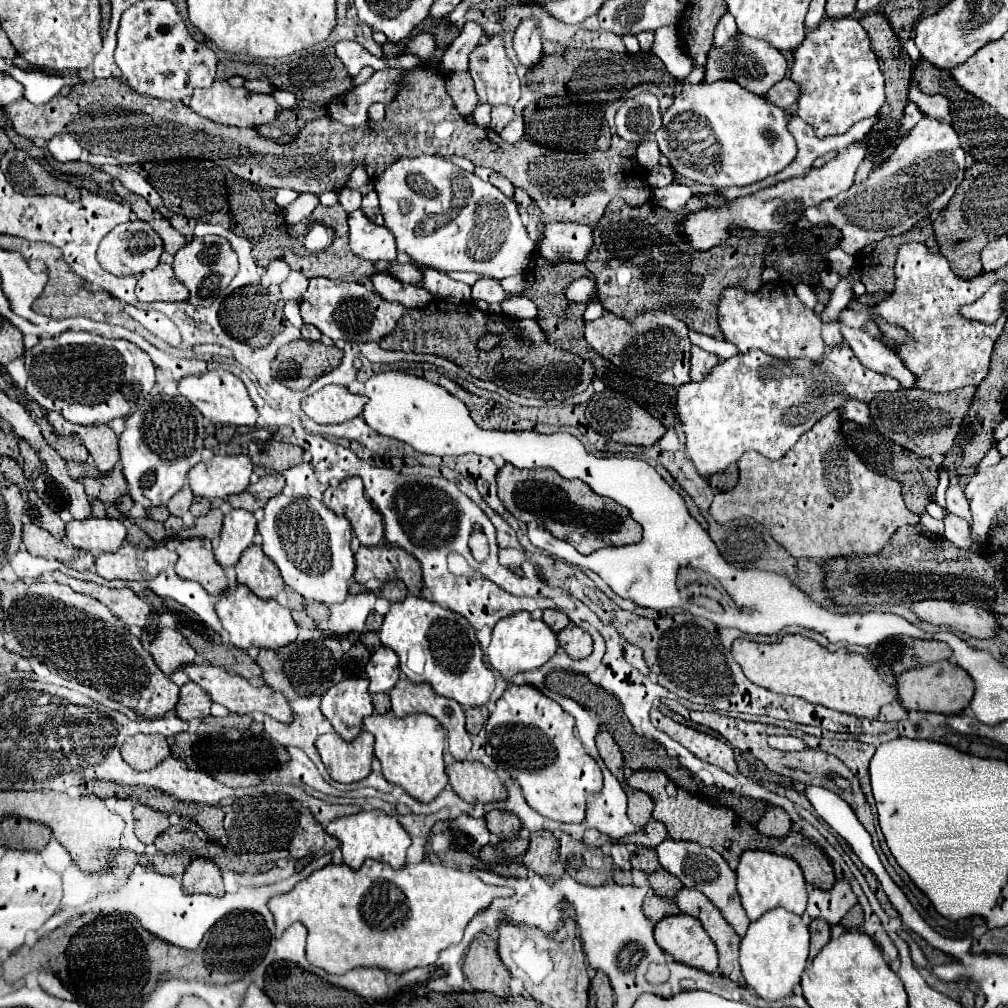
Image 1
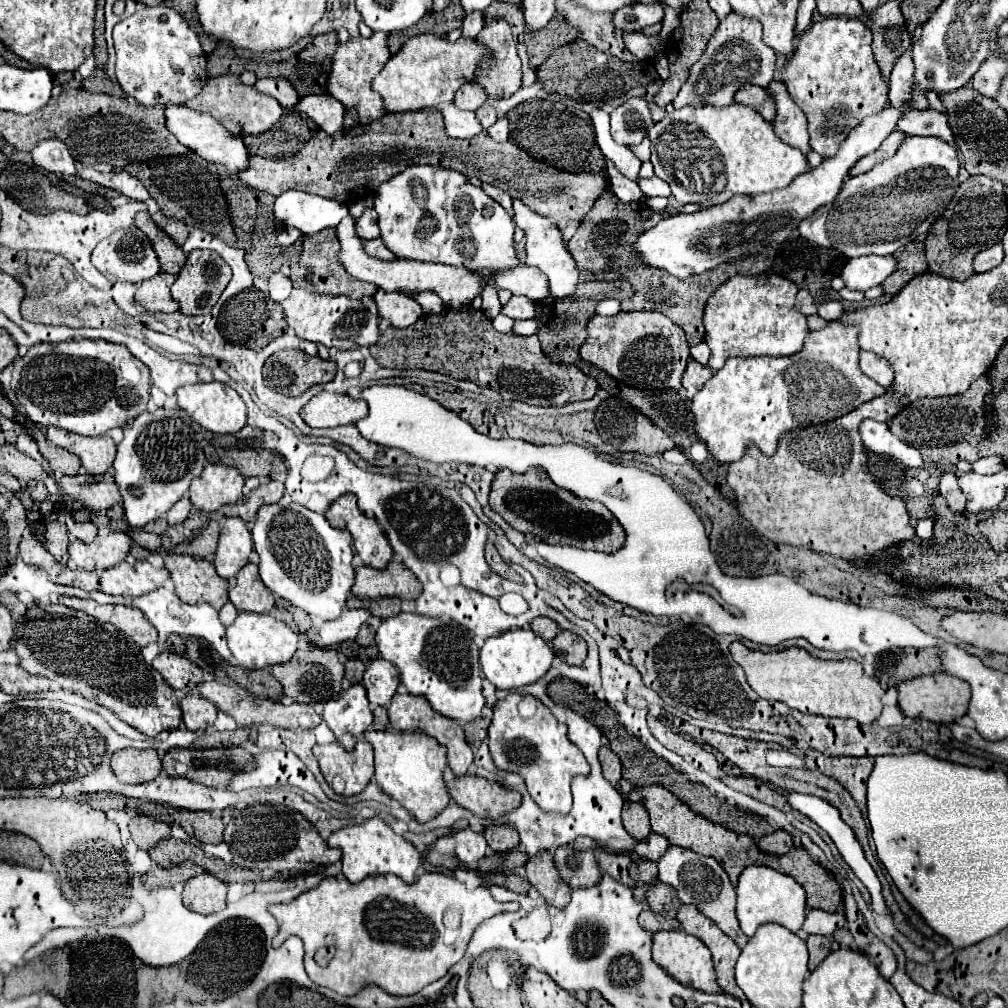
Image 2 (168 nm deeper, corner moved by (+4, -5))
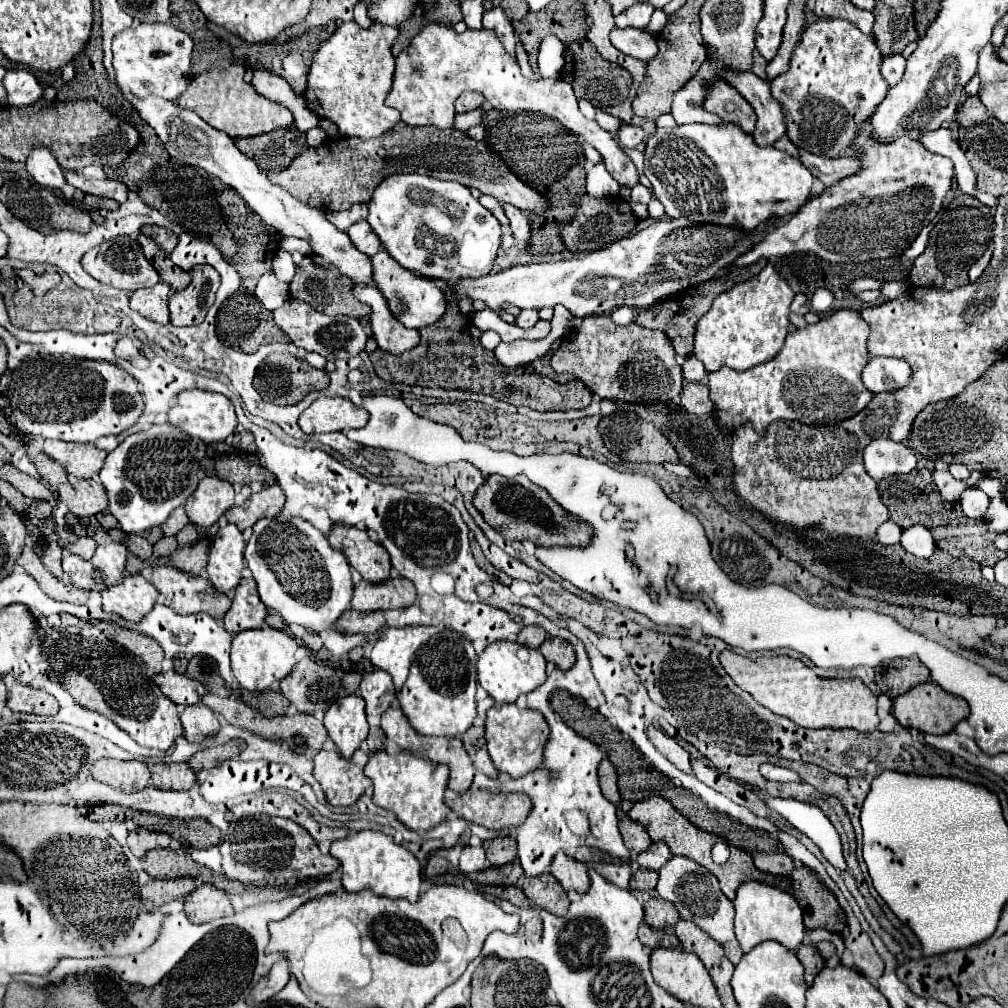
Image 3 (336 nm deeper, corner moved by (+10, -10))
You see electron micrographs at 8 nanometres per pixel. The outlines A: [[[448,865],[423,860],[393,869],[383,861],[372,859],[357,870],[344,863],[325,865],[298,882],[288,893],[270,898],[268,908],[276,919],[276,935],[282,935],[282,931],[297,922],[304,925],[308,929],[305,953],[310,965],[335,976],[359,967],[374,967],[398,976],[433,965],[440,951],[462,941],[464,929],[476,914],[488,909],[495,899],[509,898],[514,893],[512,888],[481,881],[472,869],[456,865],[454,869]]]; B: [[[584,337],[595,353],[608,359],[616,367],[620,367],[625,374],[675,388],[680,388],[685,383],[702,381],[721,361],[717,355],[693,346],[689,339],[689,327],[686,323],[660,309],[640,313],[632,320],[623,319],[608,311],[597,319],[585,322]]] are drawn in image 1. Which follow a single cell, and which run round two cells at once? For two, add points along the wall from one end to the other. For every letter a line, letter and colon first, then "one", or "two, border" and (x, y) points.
A: one
B: two, border (692, 345), (689, 359), (689, 378), (691, 381)

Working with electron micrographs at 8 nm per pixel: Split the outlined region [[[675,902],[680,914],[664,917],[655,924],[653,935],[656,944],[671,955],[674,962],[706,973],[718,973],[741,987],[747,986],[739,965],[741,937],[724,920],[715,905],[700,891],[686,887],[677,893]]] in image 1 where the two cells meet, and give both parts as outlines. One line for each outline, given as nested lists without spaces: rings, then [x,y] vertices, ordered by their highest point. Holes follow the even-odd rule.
[[[683,887],[675,897],[680,914],[697,917],[714,942],[719,957],[719,972],[741,987],[747,986],[739,965],[741,937],[722,917],[720,911],[706,895],[692,888]]]
[[[683,914],[664,917],[659,923],[655,924],[653,935],[656,944],[663,949],[663,952],[671,955],[674,962],[710,974],[719,972],[719,957],[716,947],[697,917]]]

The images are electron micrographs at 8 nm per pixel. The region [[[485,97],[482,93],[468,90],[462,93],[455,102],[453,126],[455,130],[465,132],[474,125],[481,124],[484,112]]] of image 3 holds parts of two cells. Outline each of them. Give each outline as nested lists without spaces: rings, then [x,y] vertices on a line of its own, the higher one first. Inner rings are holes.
[[[468,90],[462,93],[455,102],[455,113],[467,113],[484,107],[485,97],[482,93]]]
[[[484,107],[467,113],[455,113],[453,126],[455,130],[465,132],[474,125],[481,124]]]

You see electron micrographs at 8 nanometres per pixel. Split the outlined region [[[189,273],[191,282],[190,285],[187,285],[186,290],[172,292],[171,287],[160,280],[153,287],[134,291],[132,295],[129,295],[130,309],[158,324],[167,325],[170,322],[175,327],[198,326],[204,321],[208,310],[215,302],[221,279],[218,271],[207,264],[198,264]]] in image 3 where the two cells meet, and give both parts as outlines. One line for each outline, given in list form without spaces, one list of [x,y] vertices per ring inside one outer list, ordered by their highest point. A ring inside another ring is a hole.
[[[198,264],[189,271],[191,282],[186,290],[172,292],[169,298],[169,322],[175,327],[198,326],[206,318],[208,310],[215,302],[215,295],[220,288],[220,275],[214,267],[207,264]]]
[[[160,280],[153,287],[138,289],[129,295],[129,307],[146,319],[167,325],[169,323],[168,303],[171,293],[171,287]]]

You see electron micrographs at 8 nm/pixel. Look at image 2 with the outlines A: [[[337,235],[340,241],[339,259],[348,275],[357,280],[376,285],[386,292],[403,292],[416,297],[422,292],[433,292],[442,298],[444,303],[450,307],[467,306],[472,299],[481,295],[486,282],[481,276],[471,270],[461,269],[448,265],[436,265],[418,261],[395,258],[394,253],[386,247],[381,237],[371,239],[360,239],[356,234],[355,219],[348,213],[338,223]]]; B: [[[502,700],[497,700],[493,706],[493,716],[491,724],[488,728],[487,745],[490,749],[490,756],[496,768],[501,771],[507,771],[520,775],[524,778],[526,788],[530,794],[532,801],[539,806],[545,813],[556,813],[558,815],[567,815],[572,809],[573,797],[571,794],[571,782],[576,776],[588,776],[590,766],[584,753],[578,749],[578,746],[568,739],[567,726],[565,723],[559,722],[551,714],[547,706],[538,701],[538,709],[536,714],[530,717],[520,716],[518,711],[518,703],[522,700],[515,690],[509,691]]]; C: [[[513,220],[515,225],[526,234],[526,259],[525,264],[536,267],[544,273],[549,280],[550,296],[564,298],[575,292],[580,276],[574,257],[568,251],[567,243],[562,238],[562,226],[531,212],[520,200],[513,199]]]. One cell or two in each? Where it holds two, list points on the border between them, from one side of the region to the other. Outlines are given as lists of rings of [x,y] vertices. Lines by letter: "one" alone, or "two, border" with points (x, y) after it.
A: two, border (361, 239), (362, 247), (373, 257), (384, 260), (395, 258)
B: one
C: one

